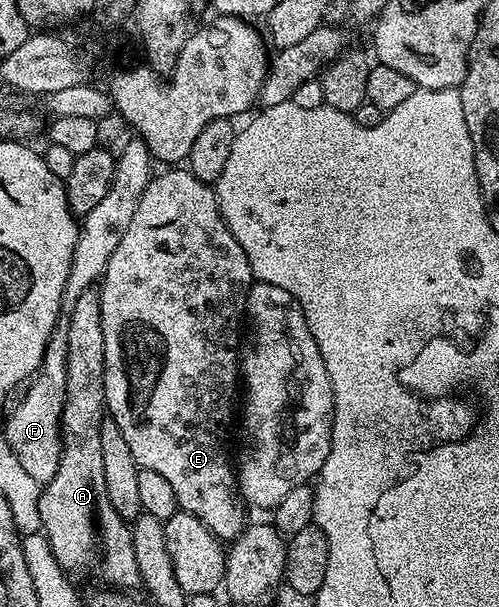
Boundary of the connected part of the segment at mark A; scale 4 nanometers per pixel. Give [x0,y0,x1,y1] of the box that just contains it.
[39,289,140,589]

